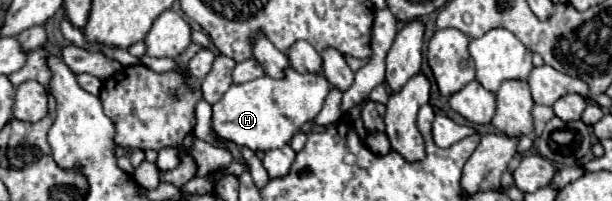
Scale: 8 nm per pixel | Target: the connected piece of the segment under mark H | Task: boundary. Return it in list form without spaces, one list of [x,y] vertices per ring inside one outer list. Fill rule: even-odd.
[[[286,68],[284,78],[262,76],[244,84],[232,84],[222,100],[212,106],[212,130],[224,140],[248,146],[254,152],[284,146],[302,124],[312,122],[318,116],[330,88],[324,74],[300,74],[294,68]]]

